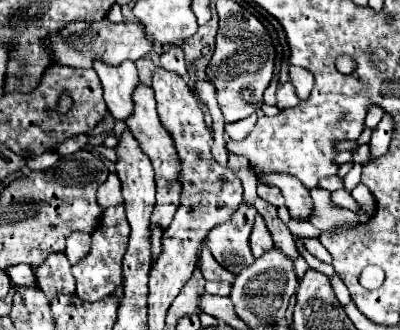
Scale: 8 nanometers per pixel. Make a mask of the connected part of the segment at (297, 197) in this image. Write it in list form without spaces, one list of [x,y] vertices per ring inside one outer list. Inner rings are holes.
[[[270,173],[261,175],[258,181],[280,187],[292,219],[310,219],[312,217],[312,213],[314,213],[312,199],[308,195],[308,189],[302,187],[302,183],[298,183],[298,179],[292,179],[289,174]]]

